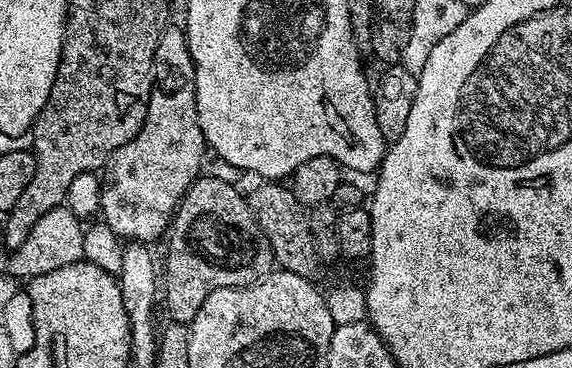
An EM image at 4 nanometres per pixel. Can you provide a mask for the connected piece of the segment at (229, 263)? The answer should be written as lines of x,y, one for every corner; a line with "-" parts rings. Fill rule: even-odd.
199,175
194,185
182,195
182,200
174,209
174,218
165,241
166,312
176,324
189,324
194,320
208,294
221,288
246,288
256,284
263,276
270,275
275,267
272,246
252,214
249,199
243,193
241,196
228,181
206,175

